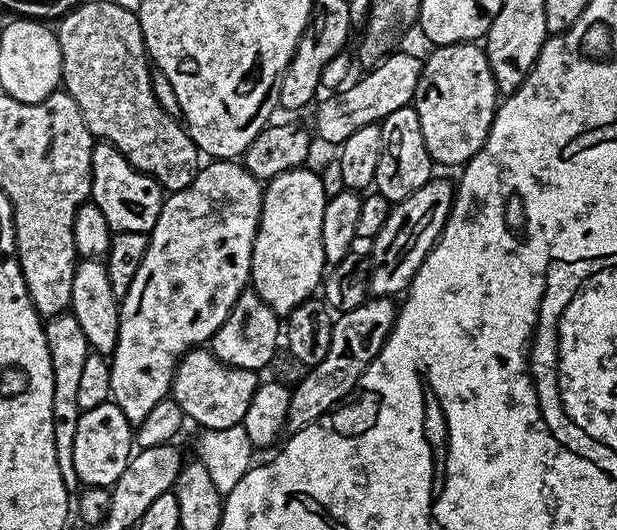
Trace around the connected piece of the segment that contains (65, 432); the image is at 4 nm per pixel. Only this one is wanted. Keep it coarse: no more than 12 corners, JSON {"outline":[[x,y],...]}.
{"outline":[[74,315],[44,326],[52,361],[52,437],[67,492],[83,413],[80,377],[92,352]]}

